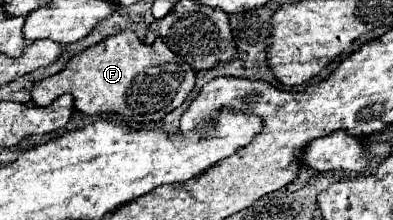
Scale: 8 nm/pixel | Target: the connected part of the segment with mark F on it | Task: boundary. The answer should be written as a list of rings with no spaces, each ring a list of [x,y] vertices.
[[[126,29],[74,55],[60,73],[38,81],[32,89],[32,101],[46,107],[62,93],[70,93],[74,107],[82,113],[116,113],[136,123],[154,123],[180,107],[192,89],[192,67],[180,61],[164,41],[156,39],[152,45],[144,45],[134,31]]]

